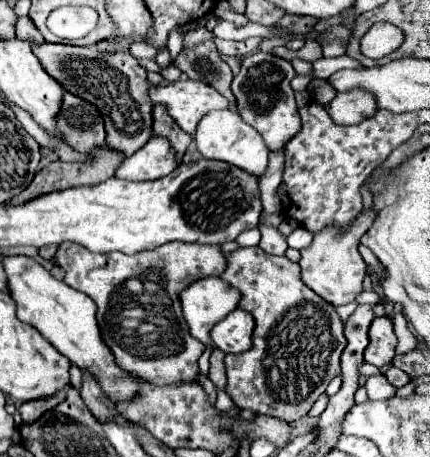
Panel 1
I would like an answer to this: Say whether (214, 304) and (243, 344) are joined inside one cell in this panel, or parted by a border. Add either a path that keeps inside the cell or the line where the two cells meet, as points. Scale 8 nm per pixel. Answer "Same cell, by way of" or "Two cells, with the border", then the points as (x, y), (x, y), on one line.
Two cells, with the border (216, 348), (216, 345), (211, 341), (210, 332), (212, 328), (230, 312), (239, 307)

